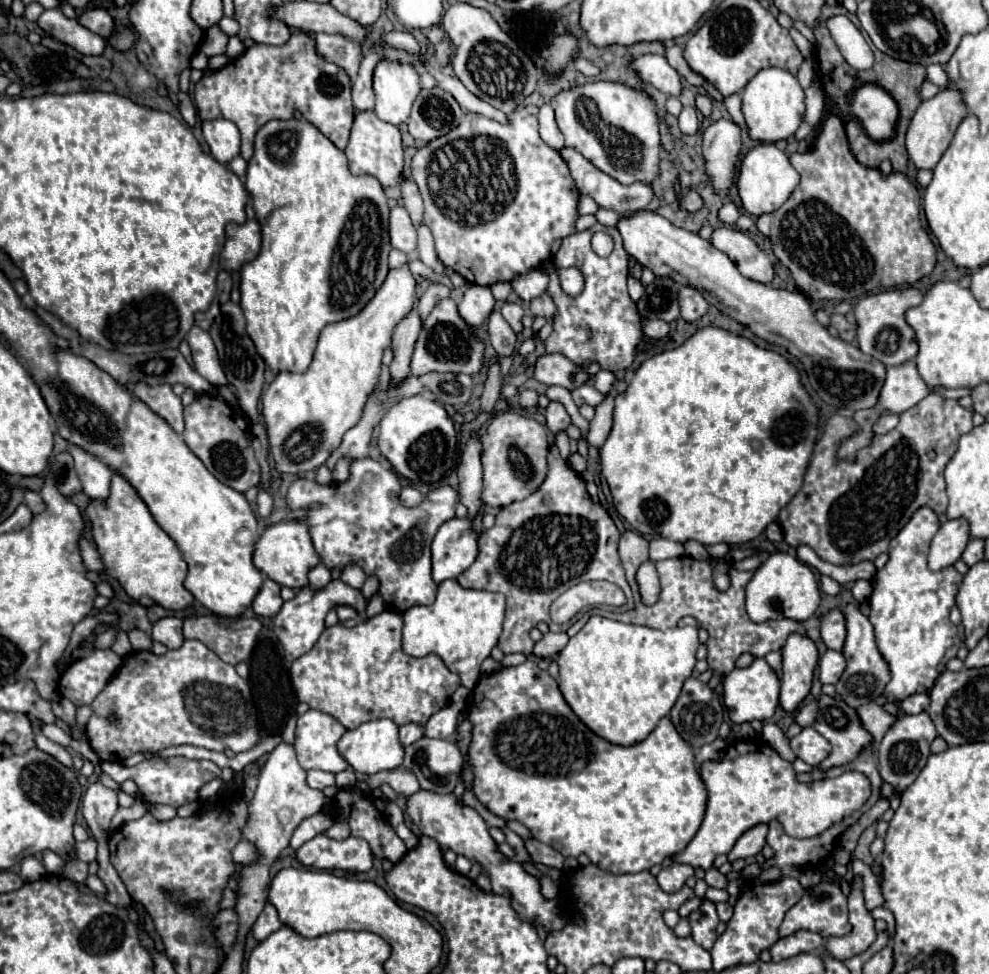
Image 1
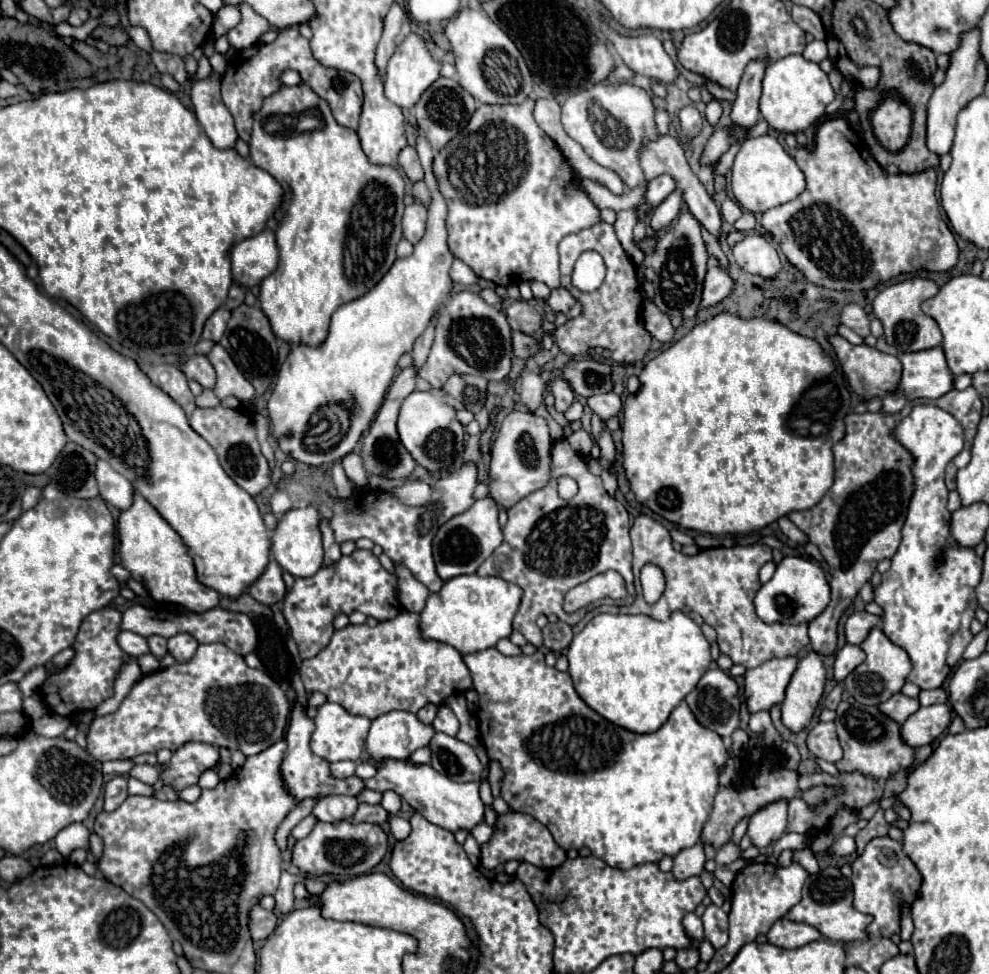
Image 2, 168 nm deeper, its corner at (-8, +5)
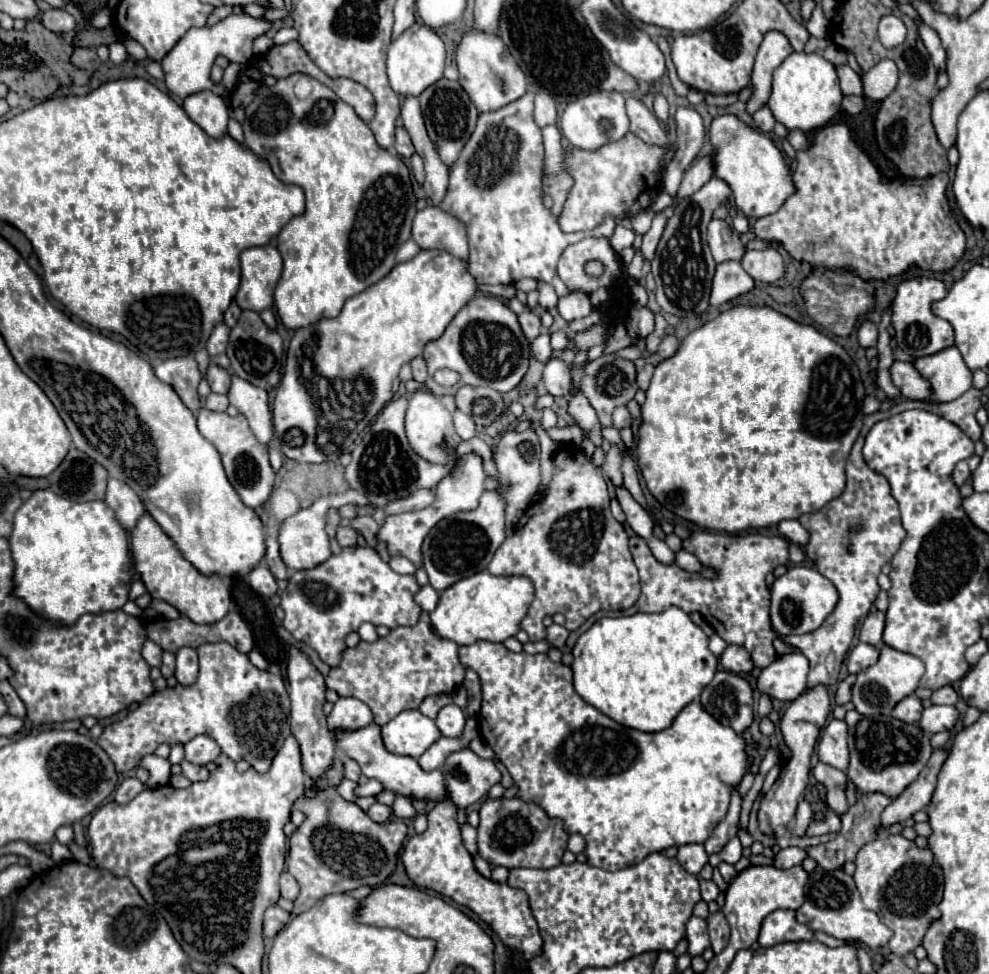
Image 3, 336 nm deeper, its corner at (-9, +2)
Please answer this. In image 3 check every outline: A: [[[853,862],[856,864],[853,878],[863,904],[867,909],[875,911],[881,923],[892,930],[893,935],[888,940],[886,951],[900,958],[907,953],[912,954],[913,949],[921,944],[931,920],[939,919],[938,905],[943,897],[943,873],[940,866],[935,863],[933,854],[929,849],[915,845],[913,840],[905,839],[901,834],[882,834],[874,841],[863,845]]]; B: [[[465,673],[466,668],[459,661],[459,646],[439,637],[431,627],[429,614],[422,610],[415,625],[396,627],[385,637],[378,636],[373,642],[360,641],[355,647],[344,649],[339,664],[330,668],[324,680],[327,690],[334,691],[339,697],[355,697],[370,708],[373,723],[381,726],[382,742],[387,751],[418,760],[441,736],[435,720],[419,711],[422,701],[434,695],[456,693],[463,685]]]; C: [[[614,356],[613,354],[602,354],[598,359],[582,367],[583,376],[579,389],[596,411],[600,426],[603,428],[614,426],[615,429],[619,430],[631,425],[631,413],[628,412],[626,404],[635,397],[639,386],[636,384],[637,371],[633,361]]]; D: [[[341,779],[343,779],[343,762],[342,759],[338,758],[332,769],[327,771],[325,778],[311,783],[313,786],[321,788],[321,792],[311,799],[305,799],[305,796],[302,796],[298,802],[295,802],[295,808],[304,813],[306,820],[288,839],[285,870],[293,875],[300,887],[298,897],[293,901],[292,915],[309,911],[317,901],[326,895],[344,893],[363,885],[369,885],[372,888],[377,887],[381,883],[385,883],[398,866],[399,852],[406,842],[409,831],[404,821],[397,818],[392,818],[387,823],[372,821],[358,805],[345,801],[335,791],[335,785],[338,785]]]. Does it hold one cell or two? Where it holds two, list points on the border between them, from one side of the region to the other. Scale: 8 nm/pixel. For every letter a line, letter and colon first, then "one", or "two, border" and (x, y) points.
A: one
B: two, border (418, 709), (401, 710), (381, 726)
C: two, border (625, 406), (619, 404), (612, 411), (613, 425)
D: one

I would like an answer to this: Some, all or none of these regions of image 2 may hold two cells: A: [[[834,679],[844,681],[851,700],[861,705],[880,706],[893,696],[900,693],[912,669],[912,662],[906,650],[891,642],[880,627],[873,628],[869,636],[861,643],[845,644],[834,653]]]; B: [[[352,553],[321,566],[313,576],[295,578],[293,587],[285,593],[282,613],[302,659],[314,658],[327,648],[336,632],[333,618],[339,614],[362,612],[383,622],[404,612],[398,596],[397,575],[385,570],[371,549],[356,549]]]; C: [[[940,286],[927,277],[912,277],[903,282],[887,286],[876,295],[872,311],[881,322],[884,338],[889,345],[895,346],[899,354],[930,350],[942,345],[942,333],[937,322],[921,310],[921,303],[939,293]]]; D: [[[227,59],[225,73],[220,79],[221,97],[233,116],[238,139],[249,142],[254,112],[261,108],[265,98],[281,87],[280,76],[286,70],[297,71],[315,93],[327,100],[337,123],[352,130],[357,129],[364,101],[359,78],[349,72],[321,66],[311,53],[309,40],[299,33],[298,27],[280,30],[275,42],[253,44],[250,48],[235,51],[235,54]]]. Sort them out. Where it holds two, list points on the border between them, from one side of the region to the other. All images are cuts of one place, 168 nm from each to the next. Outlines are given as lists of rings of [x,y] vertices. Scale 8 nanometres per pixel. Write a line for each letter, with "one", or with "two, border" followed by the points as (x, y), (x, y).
A: two, border (860, 645), (859, 647), (865, 654), (865, 659), (844, 680)
B: one
C: one
D: one

